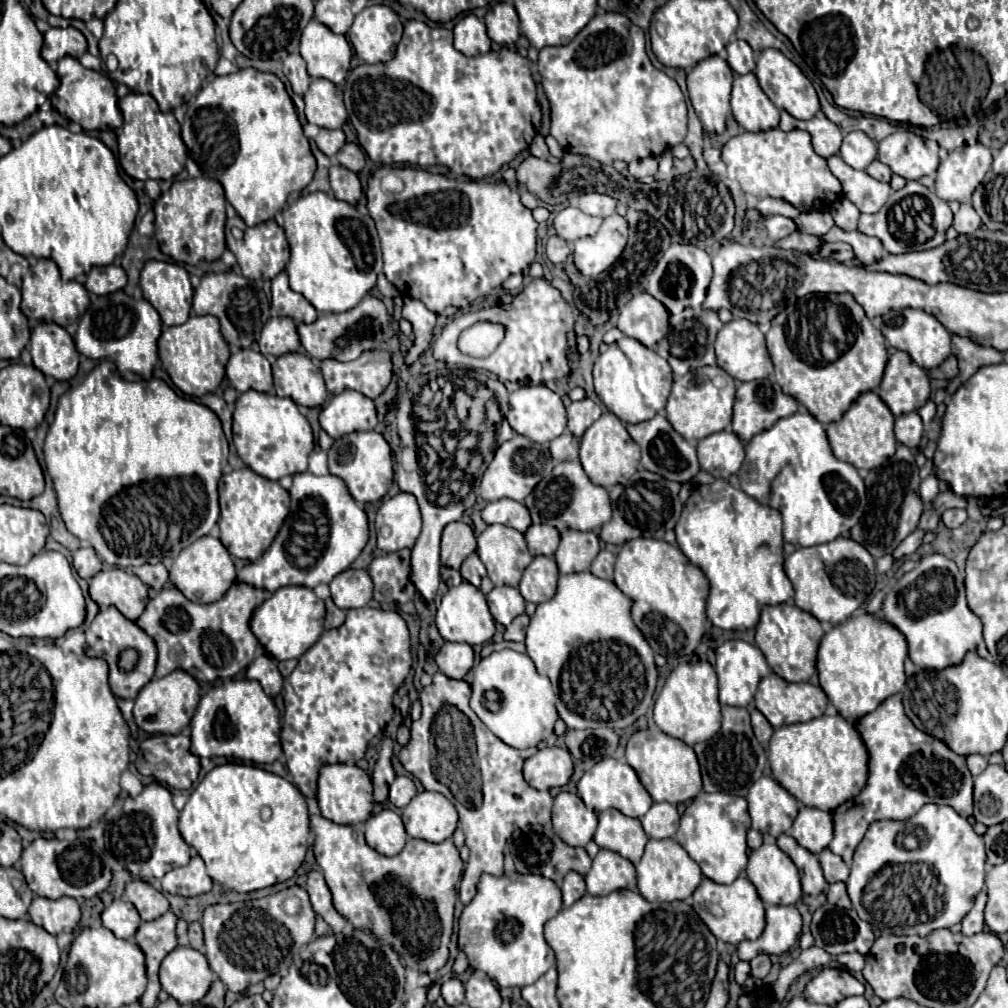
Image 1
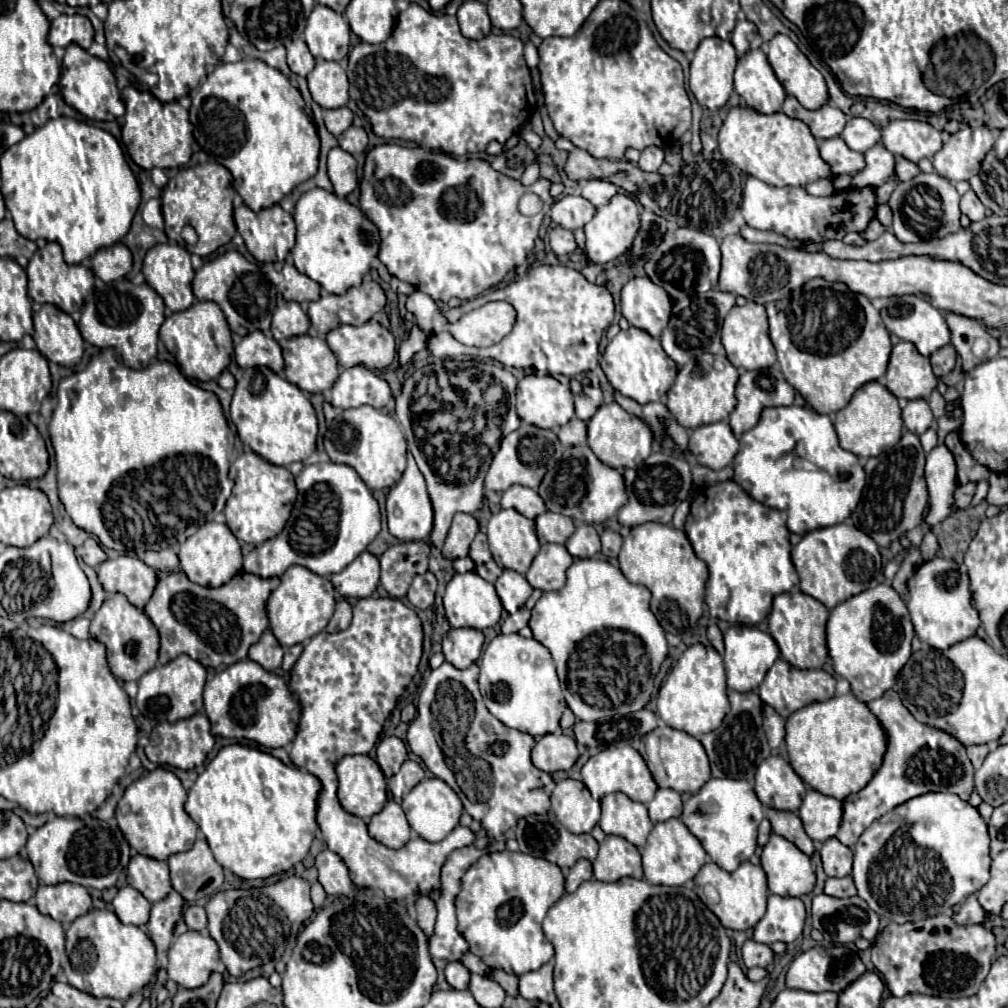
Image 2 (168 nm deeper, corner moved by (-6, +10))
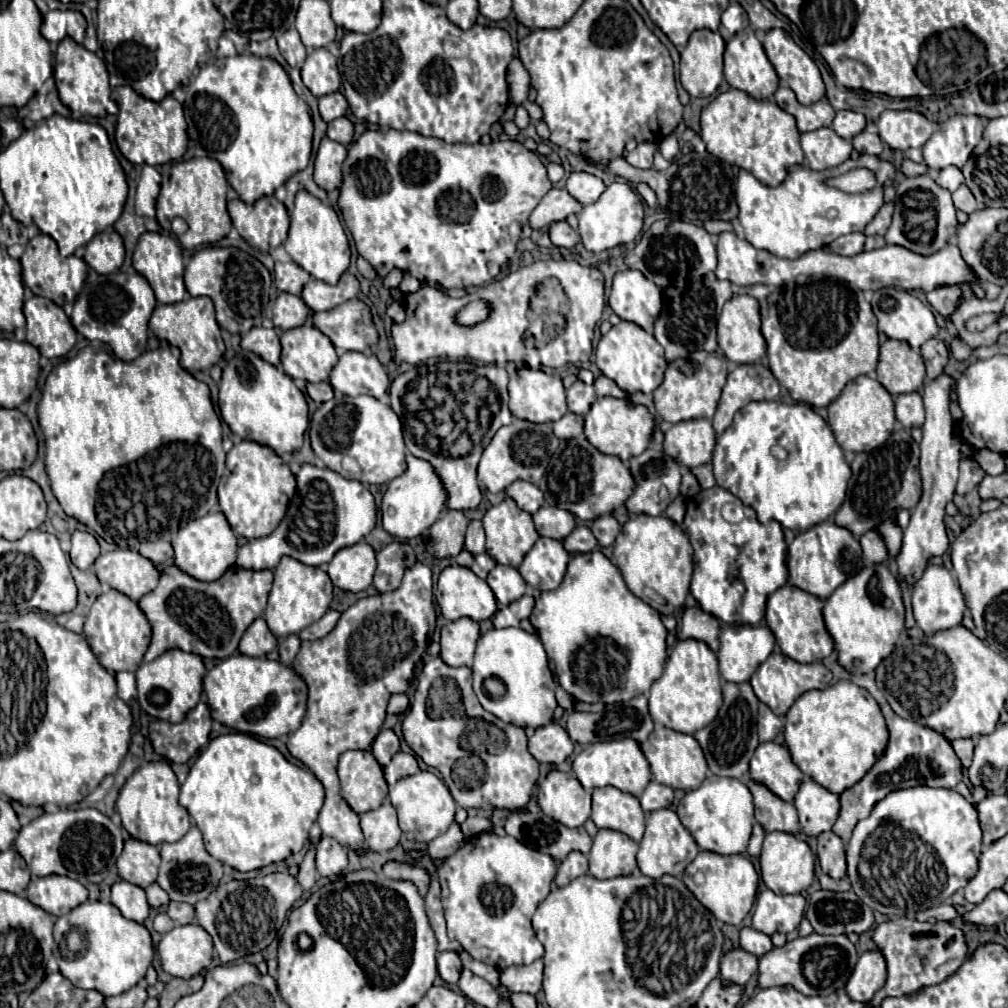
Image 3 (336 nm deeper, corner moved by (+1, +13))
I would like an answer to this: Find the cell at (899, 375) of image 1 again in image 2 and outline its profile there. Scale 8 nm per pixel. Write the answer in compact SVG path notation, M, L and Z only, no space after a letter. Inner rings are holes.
M898 342L892 348L890 364L886 372L886 388L898 400L930 398L938 378L932 372L930 360L924 358L914 344Z

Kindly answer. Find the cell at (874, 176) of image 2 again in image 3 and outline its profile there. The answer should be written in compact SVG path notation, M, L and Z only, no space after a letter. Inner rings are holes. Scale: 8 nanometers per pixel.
M863 131L863 133L859 133L859 135L853 139L853 147L855 147L859 153L881 155L881 151L883 151L883 141L879 139L877 133Z

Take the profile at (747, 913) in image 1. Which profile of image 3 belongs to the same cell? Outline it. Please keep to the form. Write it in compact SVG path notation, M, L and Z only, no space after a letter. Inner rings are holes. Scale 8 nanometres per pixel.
M701 851L695 857L695 861L691 865L687 865L687 869L685 869L685 883L689 885L691 893L695 893L695 897L719 921L731 923L731 925L739 925L745 919L745 915L751 911L753 901L755 901L755 893L757 893L757 881L759 881L759 875L757 875L753 863L743 855L719 855L719 853L711 853L711 851ZM697 871L705 873L703 885L691 883L691 877Z

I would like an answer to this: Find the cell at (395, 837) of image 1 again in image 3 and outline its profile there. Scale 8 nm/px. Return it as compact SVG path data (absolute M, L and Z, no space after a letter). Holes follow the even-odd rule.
M389 801L379 809L361 815L361 829L365 843L371 851L389 851L399 843L401 829L397 825L397 813Z

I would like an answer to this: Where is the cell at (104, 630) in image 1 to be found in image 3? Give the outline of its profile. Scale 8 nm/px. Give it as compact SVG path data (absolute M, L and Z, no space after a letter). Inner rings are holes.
M109 589L91 605L91 611L85 619L85 637L107 671L135 671L151 641L151 625L135 601L115 589Z

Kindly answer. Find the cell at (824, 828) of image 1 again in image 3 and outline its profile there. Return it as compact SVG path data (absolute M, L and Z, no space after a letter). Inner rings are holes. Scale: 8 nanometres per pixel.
M805 777L799 793L795 795L795 807L799 811L799 823L805 835L817 837L823 831L831 831L839 815L839 795L827 791L811 777Z

